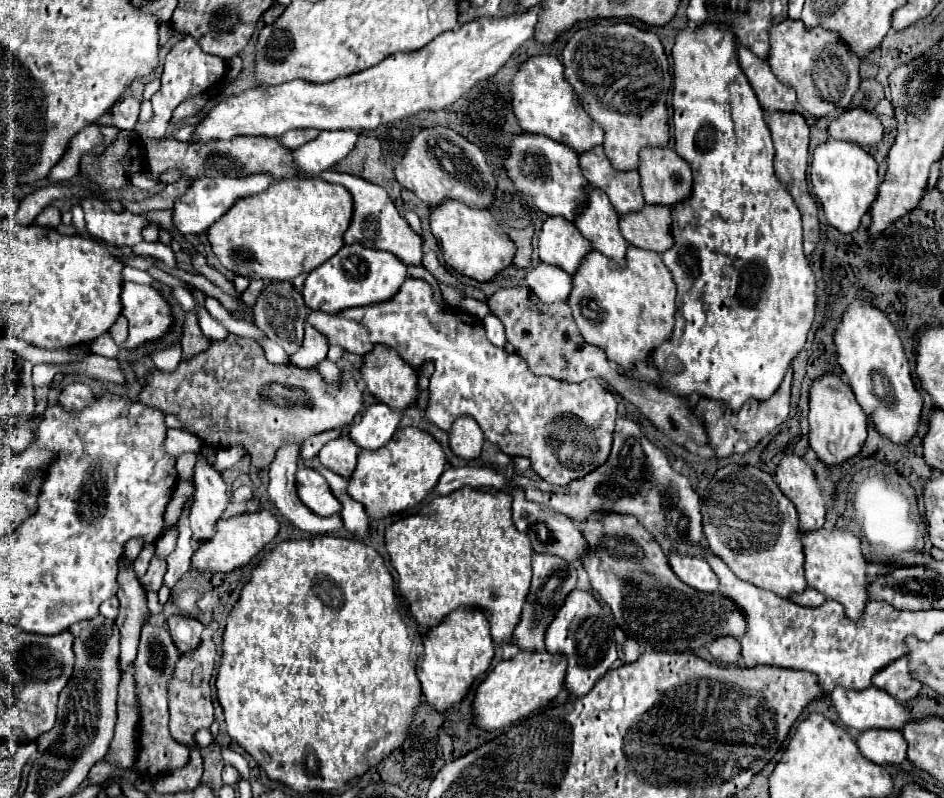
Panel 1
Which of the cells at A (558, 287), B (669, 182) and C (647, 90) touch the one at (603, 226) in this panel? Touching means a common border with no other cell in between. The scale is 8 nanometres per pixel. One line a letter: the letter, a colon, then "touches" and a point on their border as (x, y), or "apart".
A: apart
B: apart
C: apart

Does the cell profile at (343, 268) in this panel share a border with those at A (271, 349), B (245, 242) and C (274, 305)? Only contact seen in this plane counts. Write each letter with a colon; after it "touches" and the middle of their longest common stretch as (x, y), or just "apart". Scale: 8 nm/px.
A: apart
B: touches (326, 260)
C: touches (304, 300)

